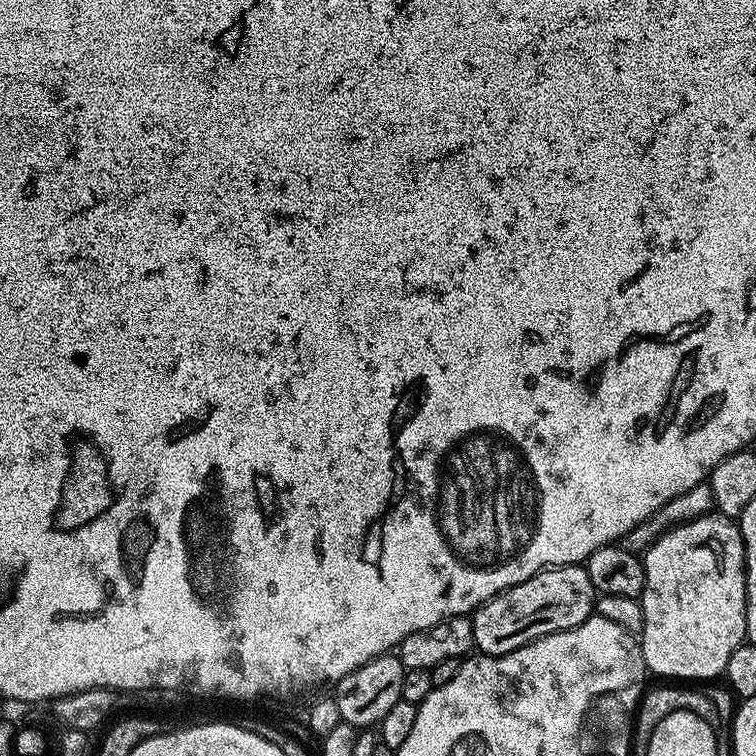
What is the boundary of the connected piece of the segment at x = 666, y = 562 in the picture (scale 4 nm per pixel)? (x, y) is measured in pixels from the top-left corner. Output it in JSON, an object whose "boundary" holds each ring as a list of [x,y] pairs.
{"boundary":[[[713,510],[704,516],[687,520],[668,529],[663,536],[657,536],[642,553],[644,561],[644,592],[638,597],[644,611],[644,631],[639,633],[640,649],[644,655],[644,666],[649,673],[656,676],[673,676],[676,682],[692,682],[688,680],[712,680],[724,676],[726,662],[730,662],[730,654],[738,650],[738,646],[746,640],[746,574],[744,573],[744,543],[740,533],[740,525],[731,516],[722,516]]]}

